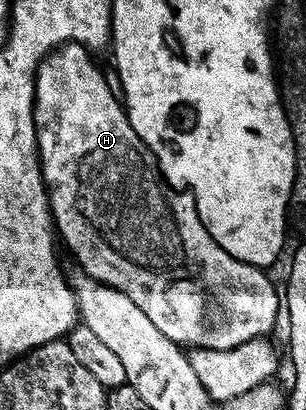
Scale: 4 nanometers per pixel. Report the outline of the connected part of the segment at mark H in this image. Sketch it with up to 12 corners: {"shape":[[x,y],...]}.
{"shape":[[81,44],[34,76],[77,267],[183,349],[269,337],[279,289],[172,190]]}

